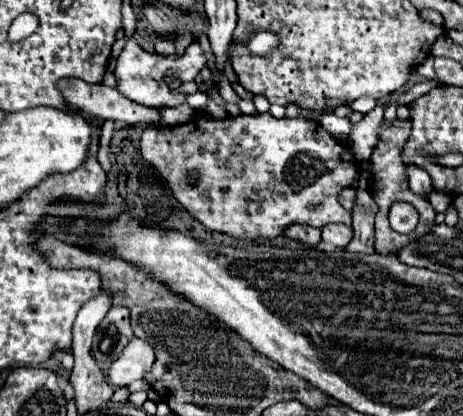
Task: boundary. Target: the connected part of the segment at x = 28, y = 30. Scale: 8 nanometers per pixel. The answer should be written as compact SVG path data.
M19 14L9 28L9 40L19 42L29 34L33 34L37 28L39 28L39 18L35 14Z

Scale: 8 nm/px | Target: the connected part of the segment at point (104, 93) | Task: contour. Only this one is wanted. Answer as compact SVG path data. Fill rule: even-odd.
M61 78L57 82L57 88L61 90L65 102L71 108L87 112L89 116L97 116L97 118L103 118L103 120L111 118L111 120L115 120L119 124L125 124L125 126L131 126L131 124L147 126L147 124L157 124L159 122L157 110L151 110L147 106L131 102L129 98L119 94L119 90L115 90L115 88L109 88L109 86L103 86L103 84L87 84L83 80L79 80L79 78Z

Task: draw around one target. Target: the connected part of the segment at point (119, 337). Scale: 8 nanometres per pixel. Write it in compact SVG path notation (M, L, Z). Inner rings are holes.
M113 306L95 332L91 354L97 362L113 362L131 338L133 330L129 326L127 308Z

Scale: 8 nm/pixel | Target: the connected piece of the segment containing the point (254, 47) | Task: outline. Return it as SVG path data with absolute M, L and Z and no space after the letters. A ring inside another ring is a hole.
M255 32L247 42L247 50L255 56L265 56L273 52L277 46L279 46L279 36L273 32Z

